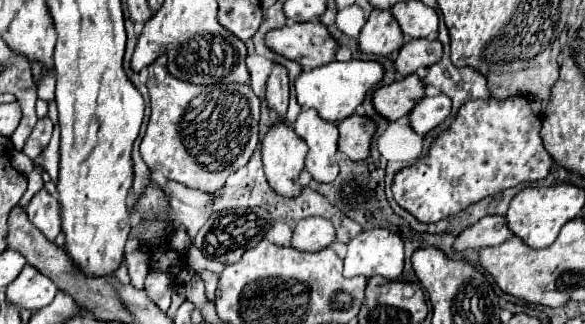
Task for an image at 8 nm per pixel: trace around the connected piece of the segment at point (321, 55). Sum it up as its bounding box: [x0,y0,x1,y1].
[267,21,339,69]

